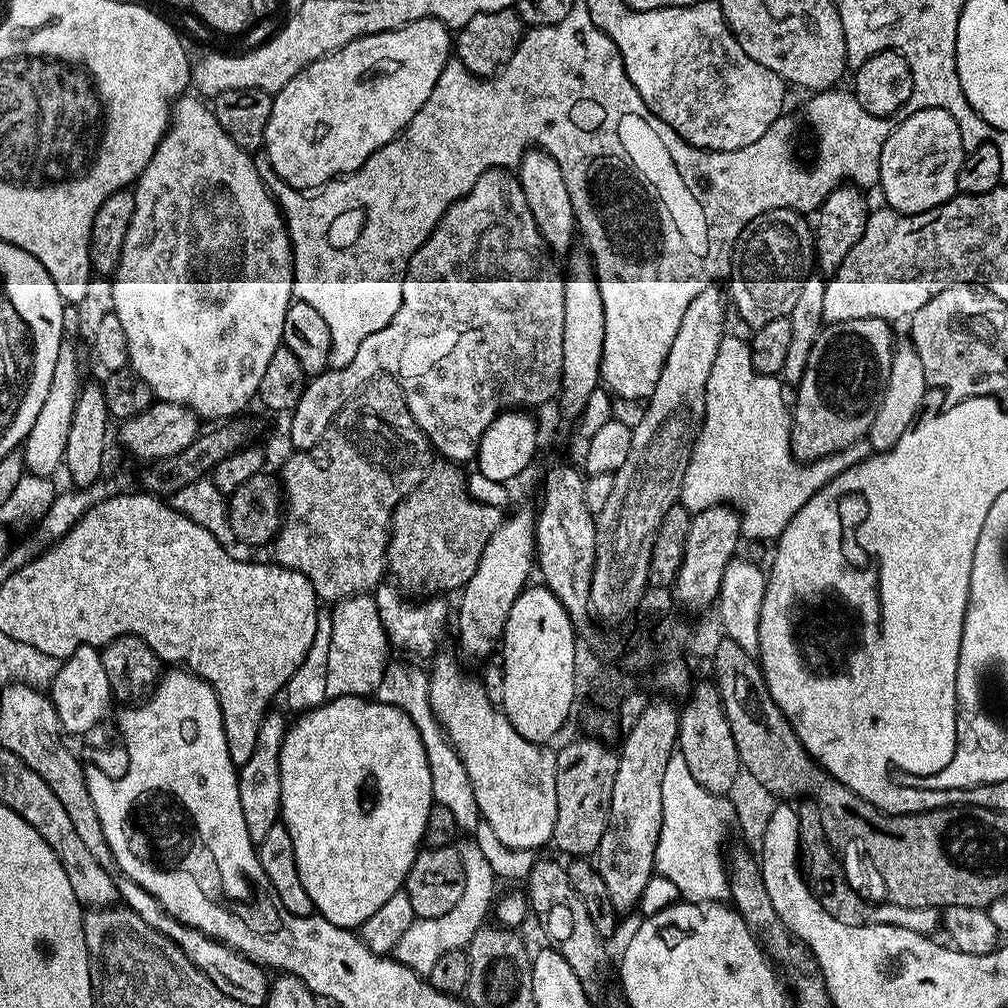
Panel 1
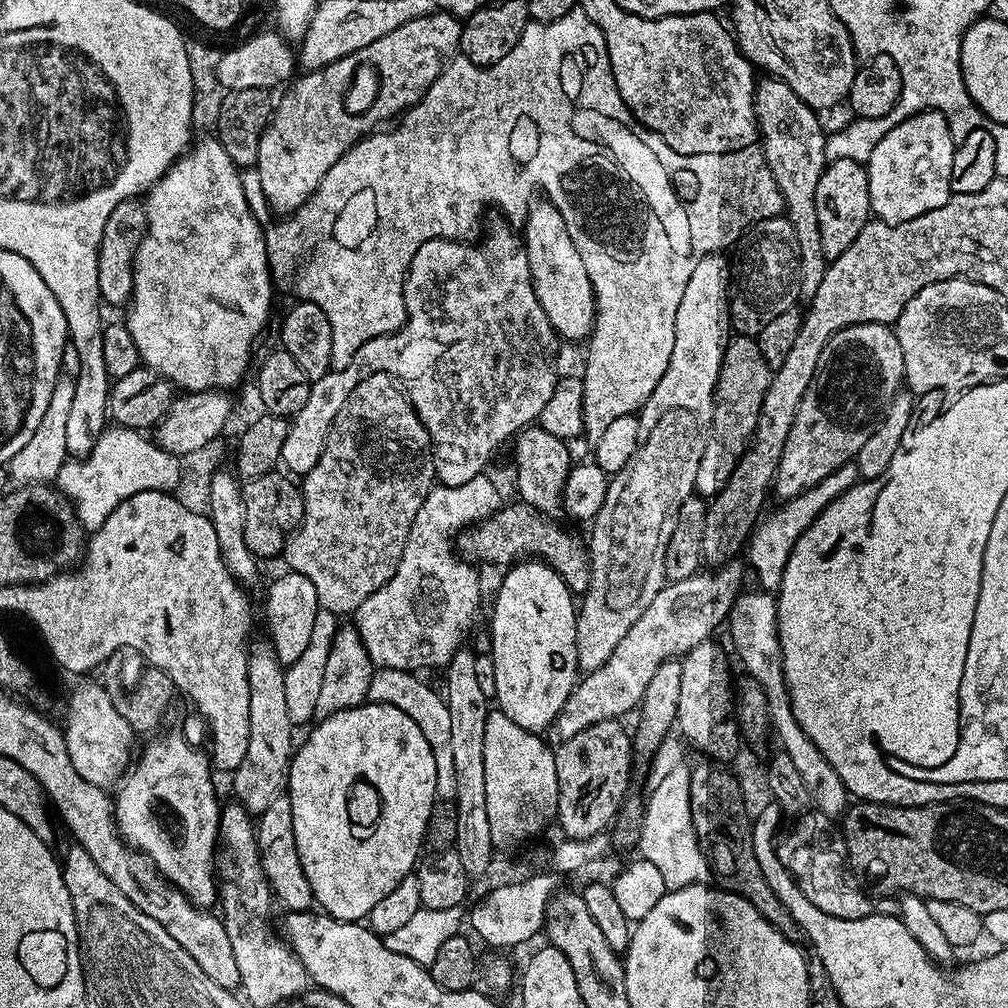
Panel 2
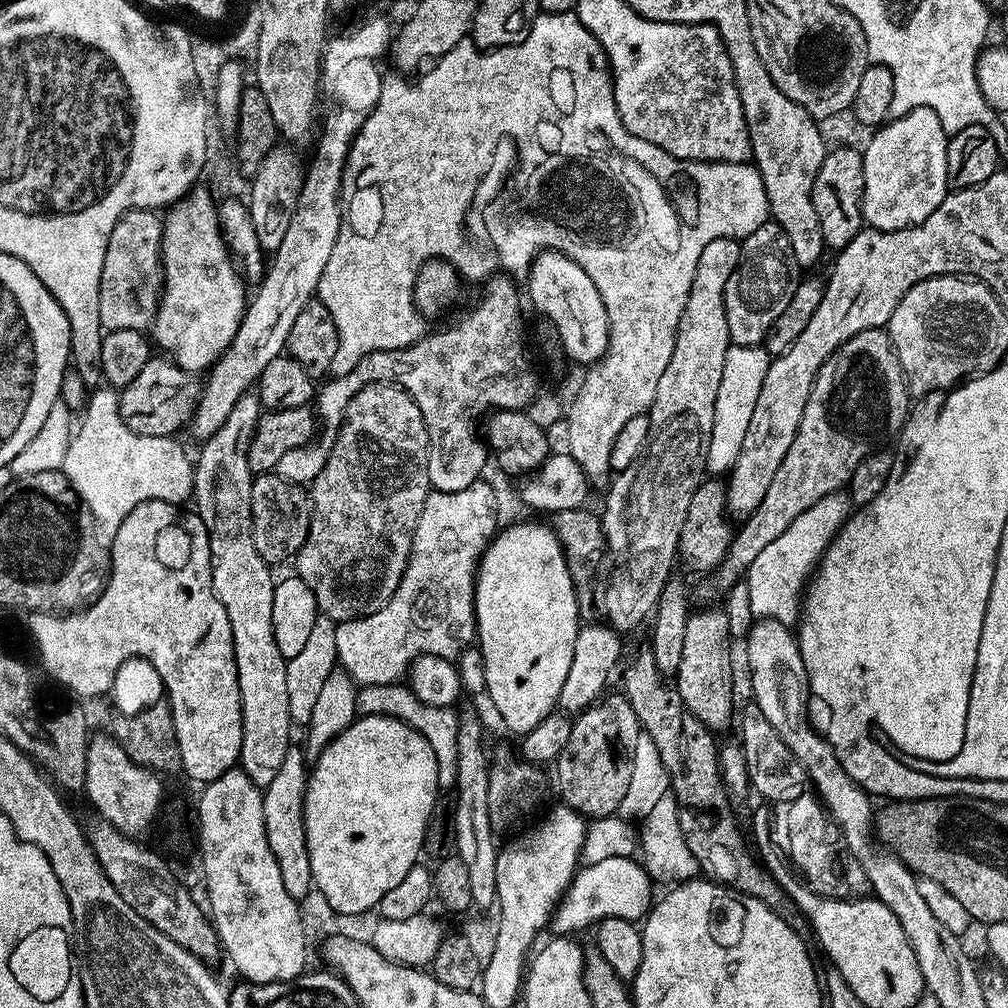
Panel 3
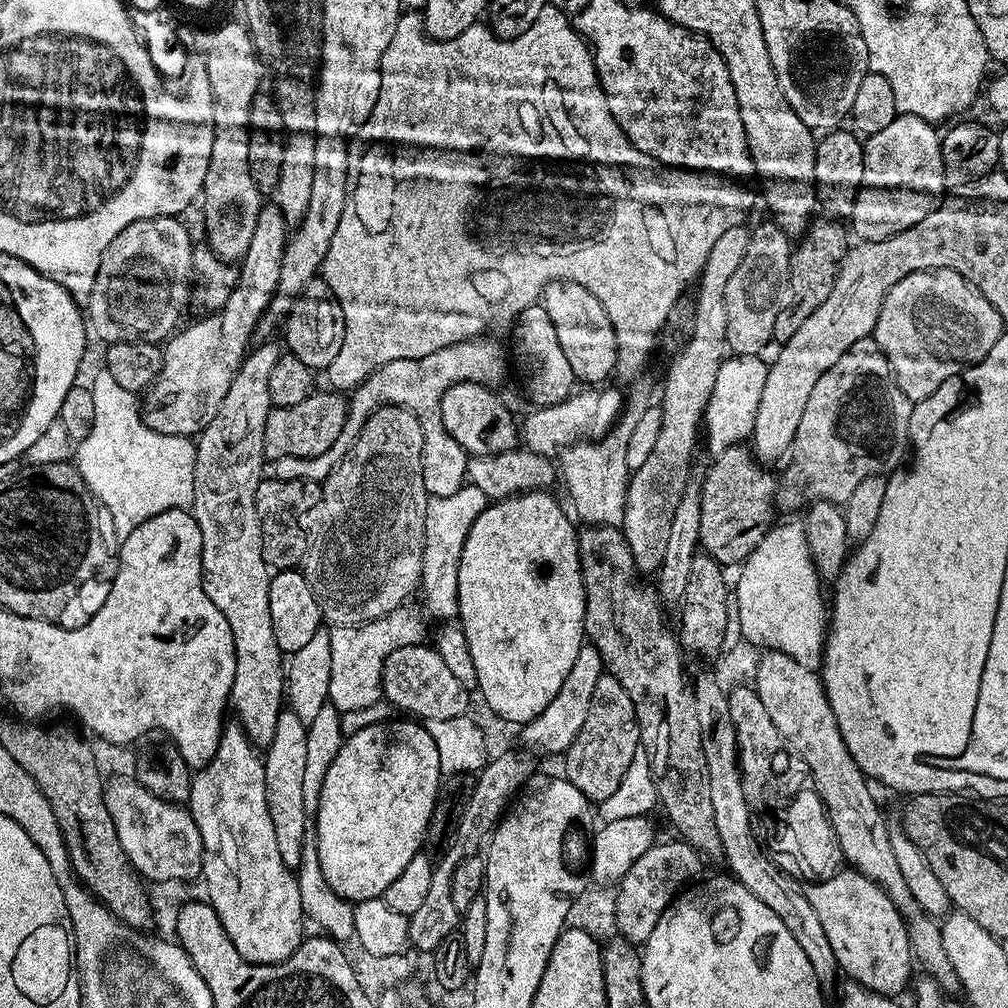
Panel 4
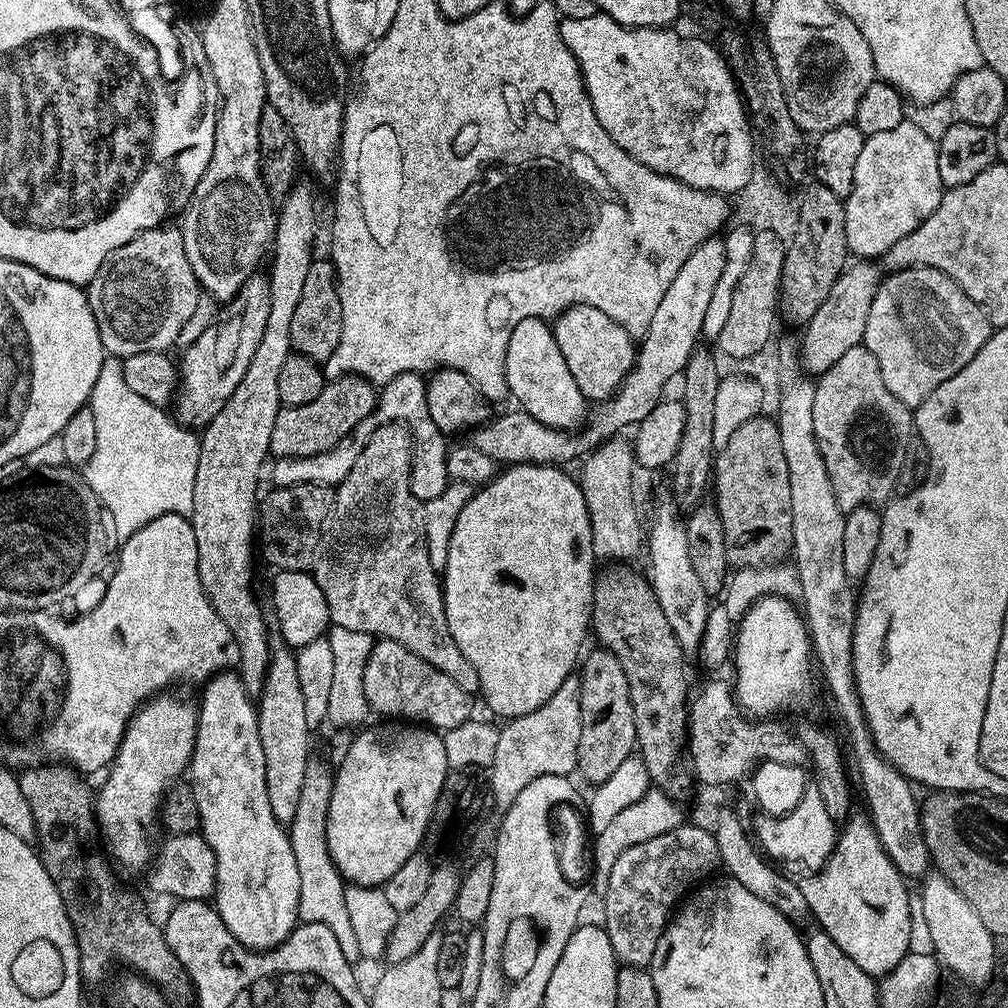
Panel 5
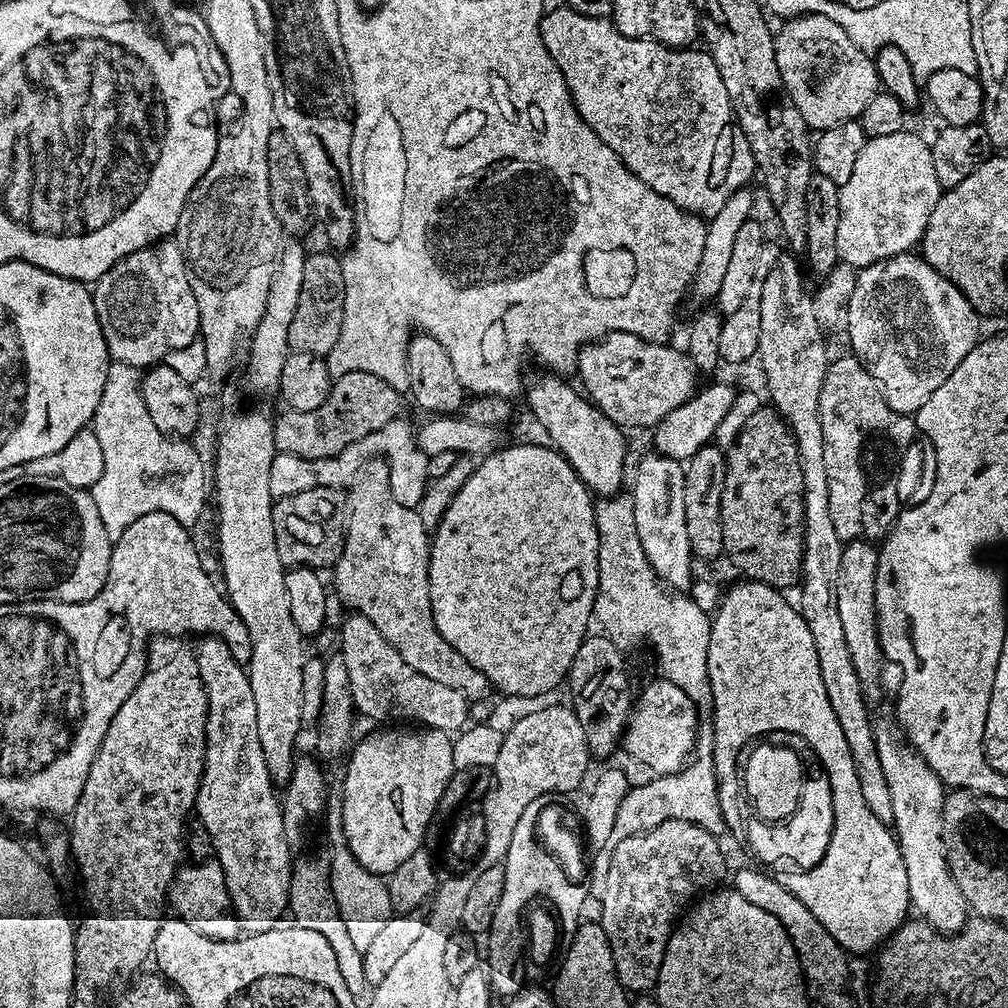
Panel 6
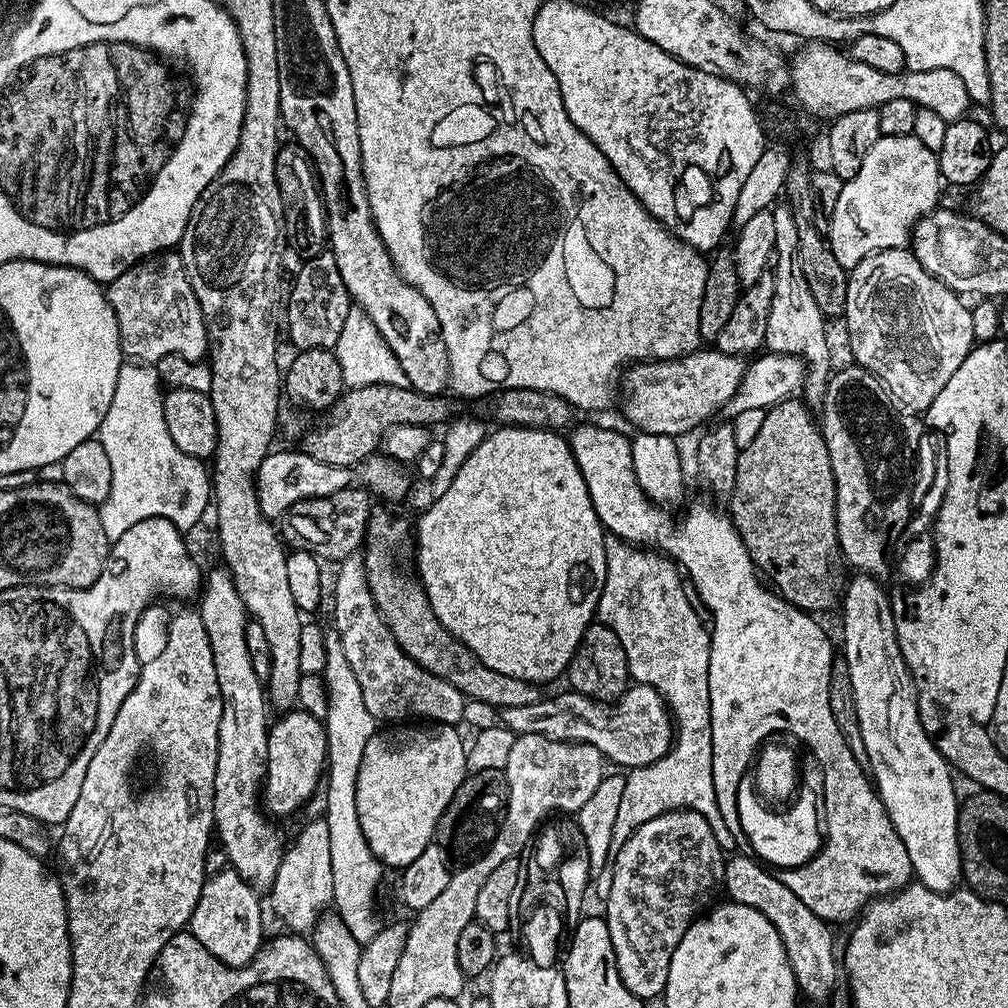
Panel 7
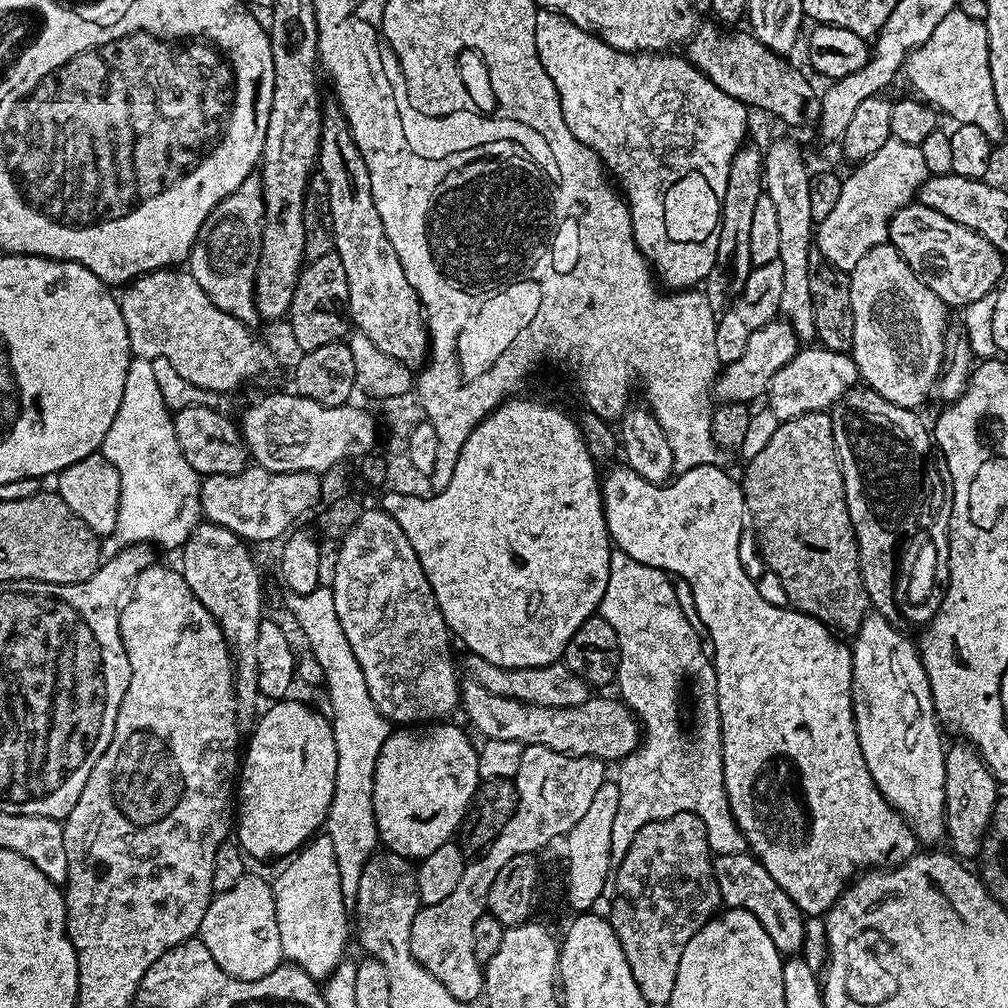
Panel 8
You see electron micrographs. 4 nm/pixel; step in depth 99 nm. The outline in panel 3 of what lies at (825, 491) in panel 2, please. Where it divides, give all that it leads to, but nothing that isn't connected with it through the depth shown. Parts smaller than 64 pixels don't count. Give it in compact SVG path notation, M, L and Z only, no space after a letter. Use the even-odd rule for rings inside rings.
M847 491L826 494L810 510L798 514L754 562L750 562L746 585L748 584L748 608L753 617L761 620L777 620L779 624L792 626L800 619L802 597L810 577L817 571L824 559L824 552L850 515L850 499Z

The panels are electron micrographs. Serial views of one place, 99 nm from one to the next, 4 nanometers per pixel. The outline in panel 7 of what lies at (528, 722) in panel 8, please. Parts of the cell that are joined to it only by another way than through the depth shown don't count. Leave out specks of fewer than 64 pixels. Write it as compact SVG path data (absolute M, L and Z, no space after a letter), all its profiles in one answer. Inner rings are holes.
M636 684L615 702L591 700L581 692L567 690L554 700L541 701L534 706L518 706L503 709L503 727L521 736L545 736L551 740L561 740L564 744L589 744L604 755L605 761L621 764L625 770L645 768L648 764L656 764L667 756L674 744L674 720L663 698L650 686Z

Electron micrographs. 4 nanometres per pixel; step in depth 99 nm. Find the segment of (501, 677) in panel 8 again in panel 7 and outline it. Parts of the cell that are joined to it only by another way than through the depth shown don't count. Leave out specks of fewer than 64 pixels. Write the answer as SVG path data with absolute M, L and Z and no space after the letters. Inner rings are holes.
M380 514L373 515L370 521L370 540L373 540L373 544L366 563L366 575L368 585L372 587L372 597L376 599L376 607L404 653L414 658L414 662L418 662L426 671L448 680L450 686L457 688L469 701L477 700L497 710L540 703L542 695L537 685L490 670L486 662L477 658L461 640L456 640L454 634L444 629L442 622L438 622L423 584L415 579L407 580L400 573L399 566L392 561L392 544L384 540L388 536L387 524L387 518Z

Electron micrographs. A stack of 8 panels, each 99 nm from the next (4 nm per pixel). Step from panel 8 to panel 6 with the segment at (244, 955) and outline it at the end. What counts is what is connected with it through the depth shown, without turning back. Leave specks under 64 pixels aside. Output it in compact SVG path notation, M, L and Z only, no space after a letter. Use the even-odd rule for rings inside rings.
M215 858L188 862L179 868L172 885L168 887L167 903L177 917L190 922L202 934L215 940L235 940L241 935L242 924L235 915L229 914L230 901L226 878L222 874L220 861Z

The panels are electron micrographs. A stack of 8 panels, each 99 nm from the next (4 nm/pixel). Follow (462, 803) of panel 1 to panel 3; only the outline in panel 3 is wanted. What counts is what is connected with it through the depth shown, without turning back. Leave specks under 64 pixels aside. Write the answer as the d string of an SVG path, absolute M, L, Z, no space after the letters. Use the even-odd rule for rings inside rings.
M405 683L361 685L355 696L355 710L361 716L390 716L417 729L430 743L438 762L439 789L453 789L457 772L457 736L459 713L455 707L426 706Z

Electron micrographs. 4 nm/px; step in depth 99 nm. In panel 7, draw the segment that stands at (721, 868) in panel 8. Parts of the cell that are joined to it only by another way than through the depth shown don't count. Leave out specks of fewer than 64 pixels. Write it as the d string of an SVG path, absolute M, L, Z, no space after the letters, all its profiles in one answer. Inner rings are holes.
M736 854L725 863L723 887L733 901L757 908L772 925L784 943L792 973L796 976L799 991L812 1000L828 1000L832 996L832 987L836 984L836 944L832 941L829 921L818 918L794 890L790 890L780 881L779 875L771 876L769 869L760 860L751 855Z

